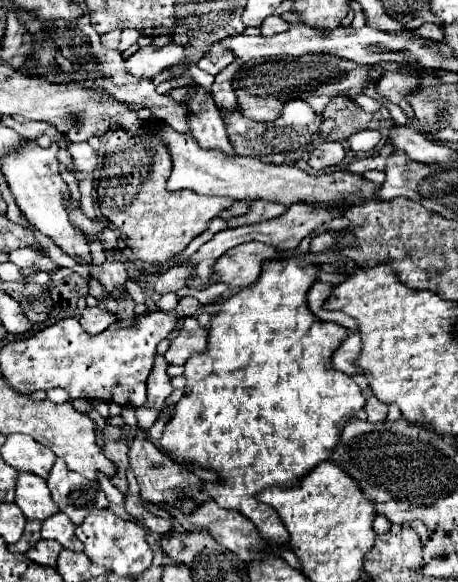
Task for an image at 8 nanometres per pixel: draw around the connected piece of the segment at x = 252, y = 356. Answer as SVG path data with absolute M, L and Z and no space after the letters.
M265 260L263 262L263 272L259 276L259 280L247 288L241 288L235 296L231 296L229 300L223 302L221 310L211 318L211 328L209 328L209 338L207 338L207 348L203 352L197 352L193 354L187 362L185 362L185 380L187 380L187 386L185 386L185 394L183 398L177 402L175 406L175 412L173 412L173 418L167 422L165 430L163 430L163 436L159 440L163 452L175 460L189 460L189 462L195 462L197 466L201 468L209 468L213 472L217 472L221 476L221 480L225 482L225 486L221 484L207 484L205 490L209 492L209 496L221 506L221 502L225 502L225 508L231 508L231 510L237 510L241 512L243 516L247 516L259 530L259 534L269 542L269 544L289 544L289 532L285 530L281 518L275 514L275 510L263 502L257 500L257 492L261 492L263 488L269 488L269 486L291 486L295 484L297 480L301 480L309 470L313 470L313 466L317 466L319 462L323 460L329 460L331 454L333 454L333 448L341 436L341 430L343 430L343 424L347 420L351 420L351 416L361 410L365 406L365 394L361 392L361 388L351 380L349 374L343 374L343 372L337 372L333 370L331 366L331 356L333 352L337 350L337 346L341 346L341 342L345 340L345 334L347 330L339 324L333 324L333 322L323 322L319 320L317 316L311 314L311 310L307 308L307 292L309 288L313 286L313 282L317 280L319 276L319 266L313 264L313 262L305 262L305 260Z

